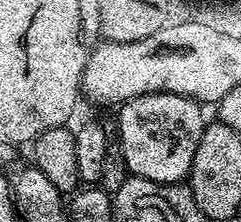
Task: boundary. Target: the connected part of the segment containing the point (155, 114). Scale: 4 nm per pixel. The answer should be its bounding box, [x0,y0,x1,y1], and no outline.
[117,91,204,183]

